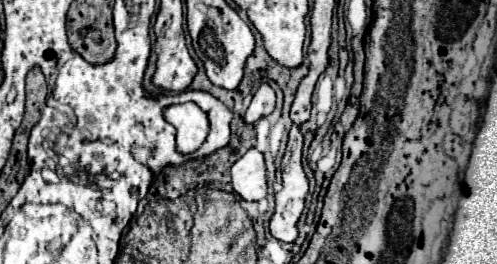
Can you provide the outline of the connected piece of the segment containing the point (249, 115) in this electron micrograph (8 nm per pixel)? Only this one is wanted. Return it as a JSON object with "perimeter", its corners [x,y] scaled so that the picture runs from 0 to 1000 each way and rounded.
{"perimeter":[[[527,318],[507,371],[507,394],[491,432],[491,455],[523,455],[527,439],[539,439],[551,417],[551,386],[555,386],[551,341],[539,318]]]}

